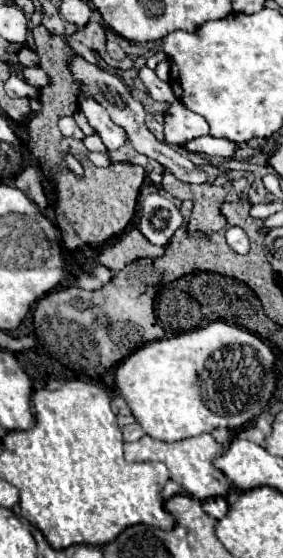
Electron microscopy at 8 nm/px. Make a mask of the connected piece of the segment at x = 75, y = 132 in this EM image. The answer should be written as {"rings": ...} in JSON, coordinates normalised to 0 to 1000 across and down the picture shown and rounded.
{"rings":[[[219,210],[205,217],[205,231],[219,235],[219,242],[233,246],[261,246],[261,249],[297,249],[297,238],[283,235],[283,228],[269,224],[261,210]]]}

